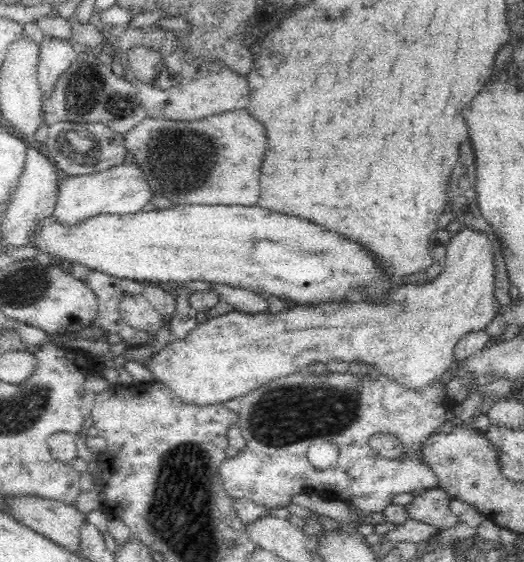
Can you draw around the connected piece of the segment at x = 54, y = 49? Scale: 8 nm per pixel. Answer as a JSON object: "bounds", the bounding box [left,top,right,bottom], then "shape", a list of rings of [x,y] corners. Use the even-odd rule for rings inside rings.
{"bounds":[38,37,77,99],"shape":[[[43,37],[39,44],[38,82],[42,99],[50,94],[60,78],[60,74],[68,69],[76,60],[77,54],[72,47],[73,42],[61,38]]]}

